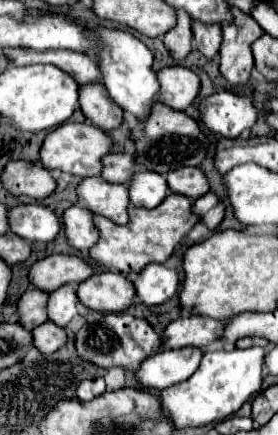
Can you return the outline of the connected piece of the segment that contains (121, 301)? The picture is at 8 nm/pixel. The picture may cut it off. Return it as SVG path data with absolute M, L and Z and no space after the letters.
M96 272L78 284L78 300L98 312L124 312L134 298L134 286L116 272Z

